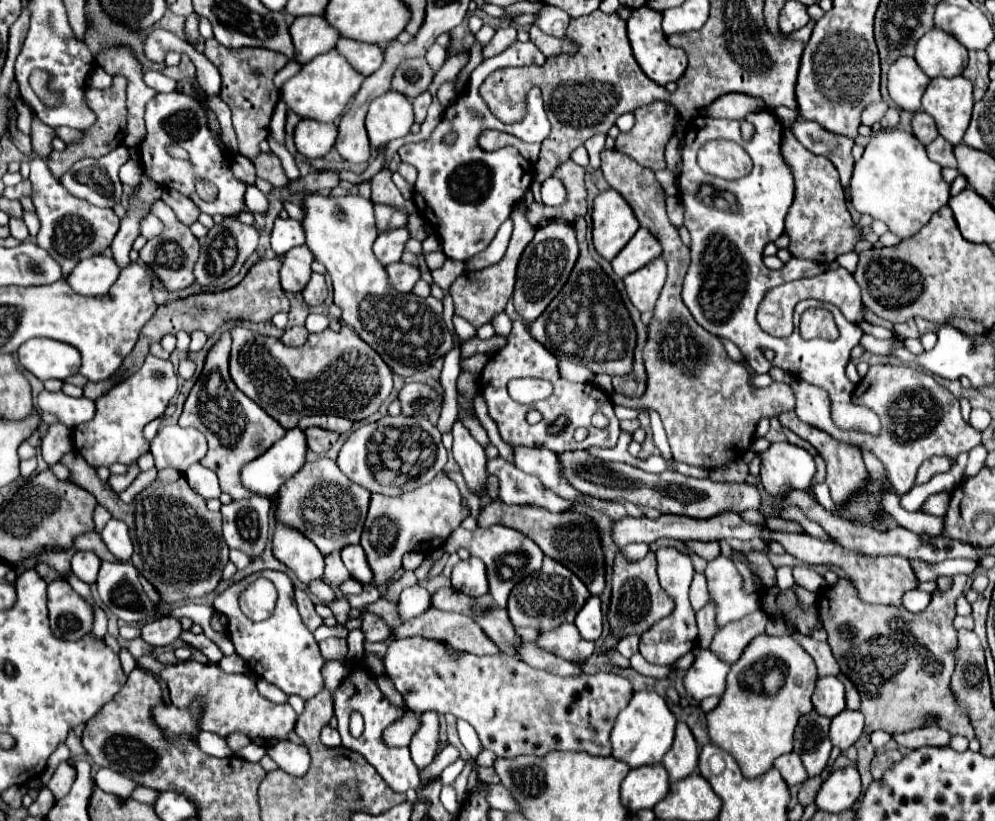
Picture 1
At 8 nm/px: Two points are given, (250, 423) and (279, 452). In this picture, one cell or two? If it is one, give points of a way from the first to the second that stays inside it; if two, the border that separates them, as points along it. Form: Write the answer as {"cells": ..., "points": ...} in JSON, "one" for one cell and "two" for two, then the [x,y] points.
{"cells":"two","points":[[257,494],[243,484],[241,478],[242,469],[249,462],[255,461],[259,456],[265,454],[275,442],[278,442],[285,436],[287,430]]}

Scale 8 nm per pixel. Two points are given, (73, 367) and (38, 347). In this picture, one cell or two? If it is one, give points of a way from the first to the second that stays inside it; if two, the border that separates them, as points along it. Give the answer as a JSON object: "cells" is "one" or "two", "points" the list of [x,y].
{"cells":"one","points":[[56,357]]}

